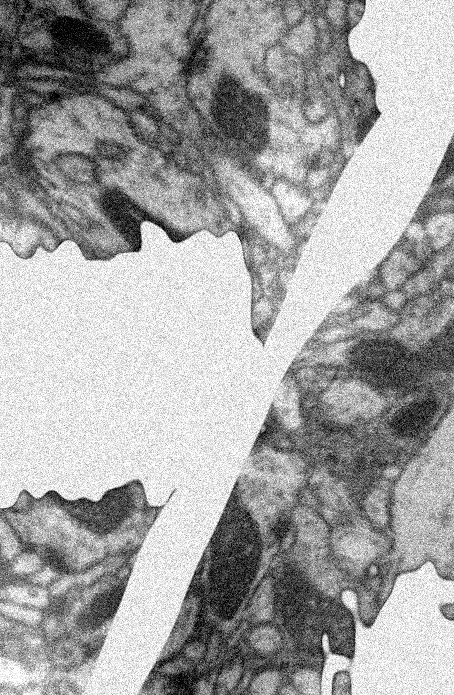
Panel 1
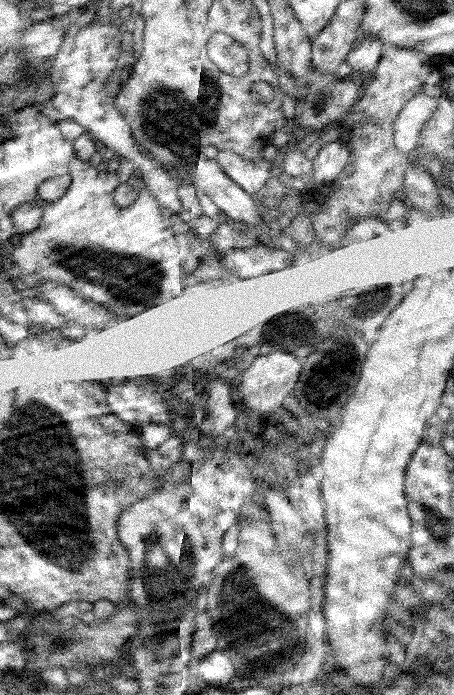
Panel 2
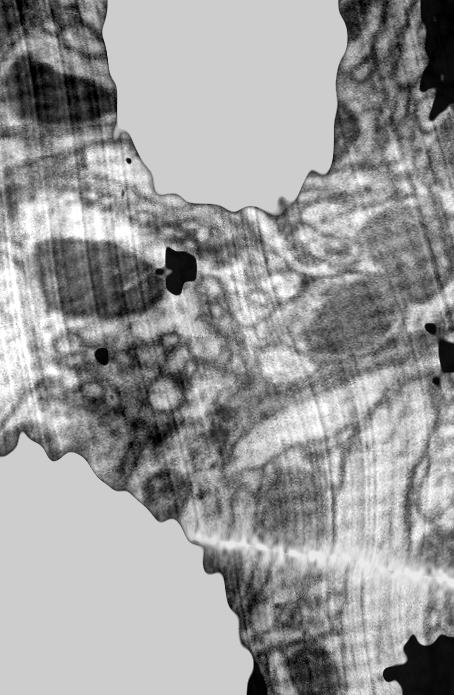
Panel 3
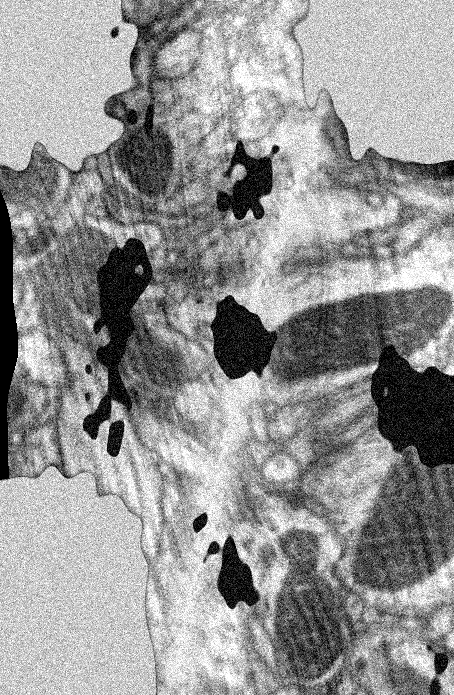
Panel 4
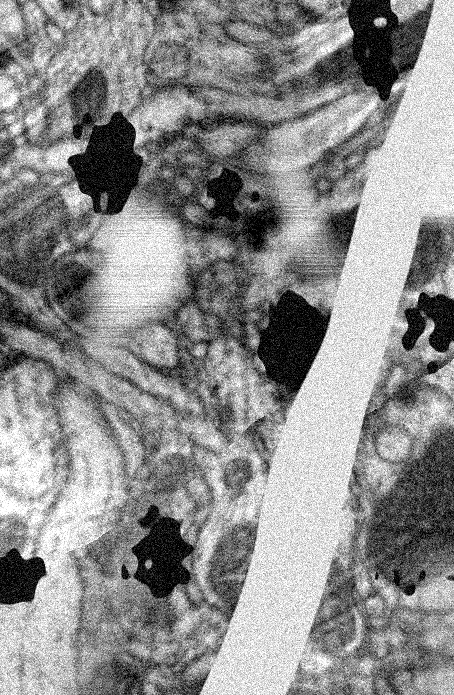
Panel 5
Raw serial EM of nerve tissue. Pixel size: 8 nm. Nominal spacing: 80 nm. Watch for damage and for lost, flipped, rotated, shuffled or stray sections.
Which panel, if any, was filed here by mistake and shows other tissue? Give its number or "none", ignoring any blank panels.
none

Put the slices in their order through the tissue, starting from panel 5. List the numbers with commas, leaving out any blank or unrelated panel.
5, 3, 4, 1, 2

